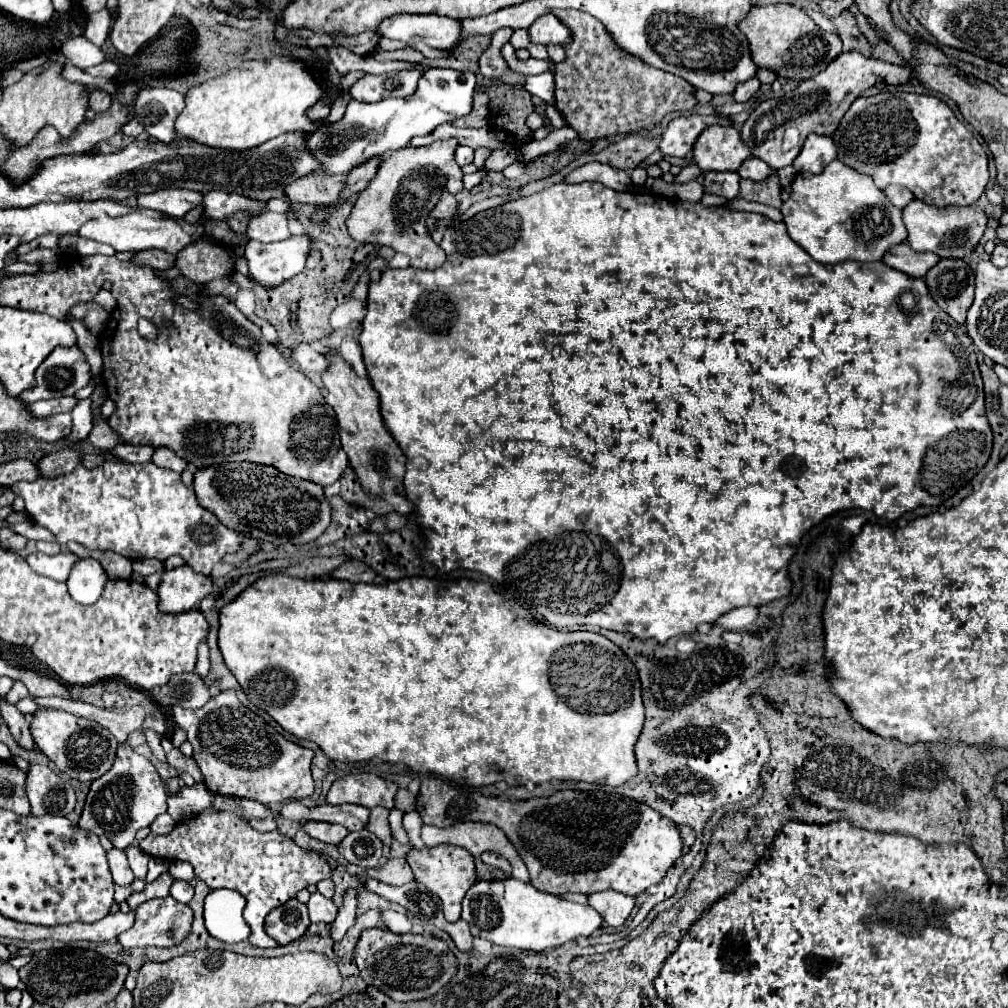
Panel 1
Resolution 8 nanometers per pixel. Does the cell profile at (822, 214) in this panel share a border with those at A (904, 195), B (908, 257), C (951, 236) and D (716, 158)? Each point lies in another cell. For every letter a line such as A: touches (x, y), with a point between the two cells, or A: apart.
A: touches (890, 200)
B: touches (891, 248)
C: touches (904, 225)
D: apart

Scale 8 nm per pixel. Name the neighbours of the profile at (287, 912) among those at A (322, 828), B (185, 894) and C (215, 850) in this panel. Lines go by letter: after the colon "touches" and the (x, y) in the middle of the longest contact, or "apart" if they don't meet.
A: apart
B: apart
C: touches (268, 914)

